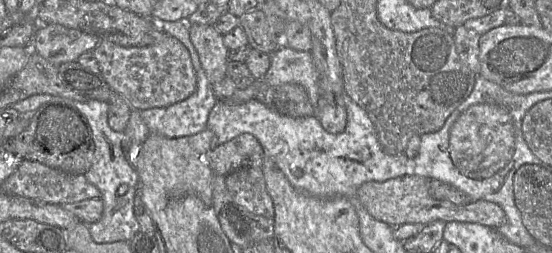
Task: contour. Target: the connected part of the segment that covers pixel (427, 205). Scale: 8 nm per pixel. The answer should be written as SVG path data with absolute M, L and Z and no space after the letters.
M406 175L384 182L369 181L358 188L357 198L374 219L391 226L409 223L424 226L436 220L446 223L450 221L478 223L493 228L498 228L506 223L507 216L496 203L476 200L466 204L455 204L447 200L433 198L429 193L429 180L435 179Z

